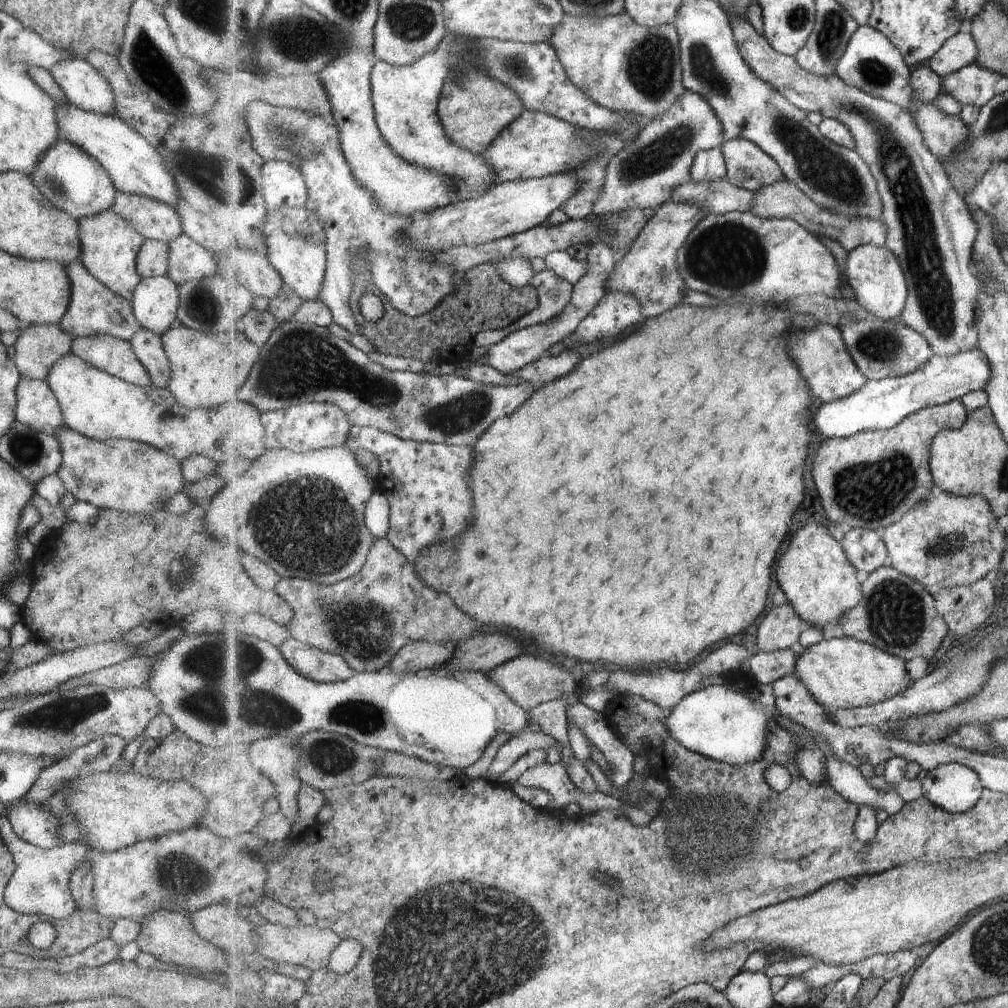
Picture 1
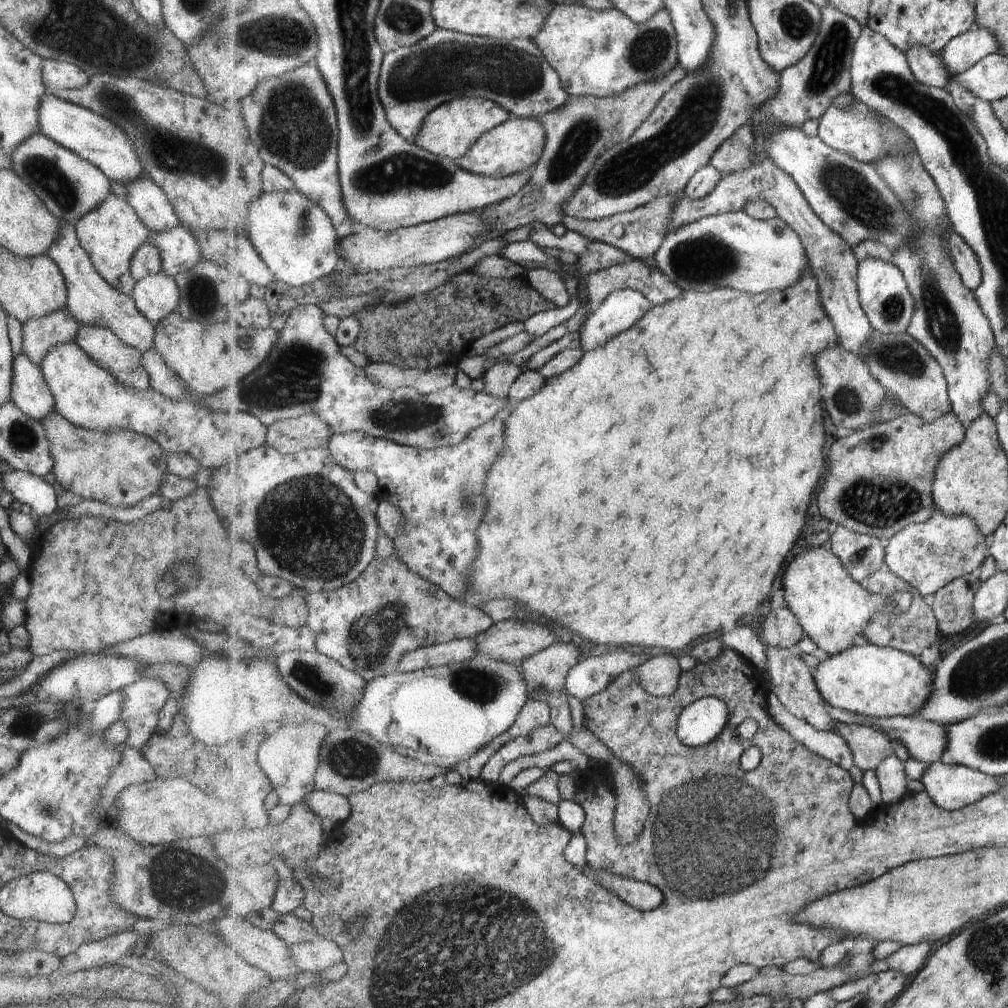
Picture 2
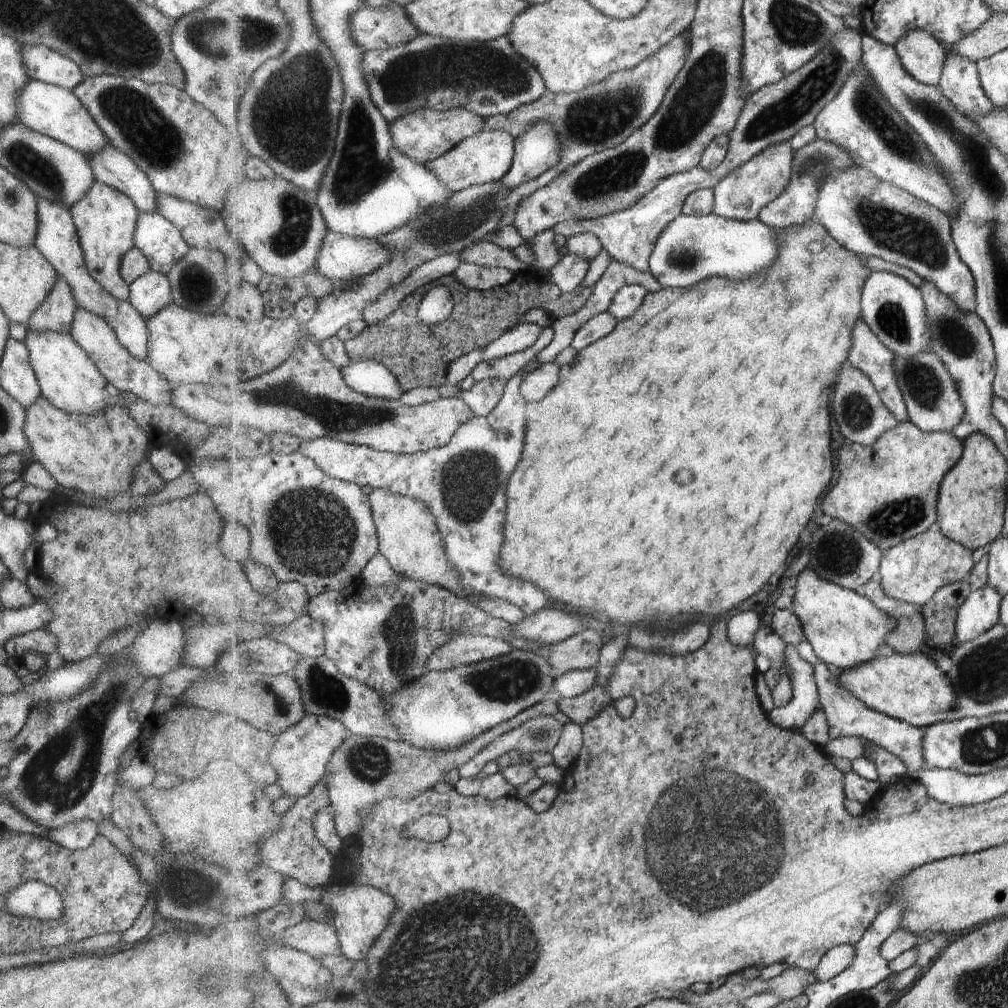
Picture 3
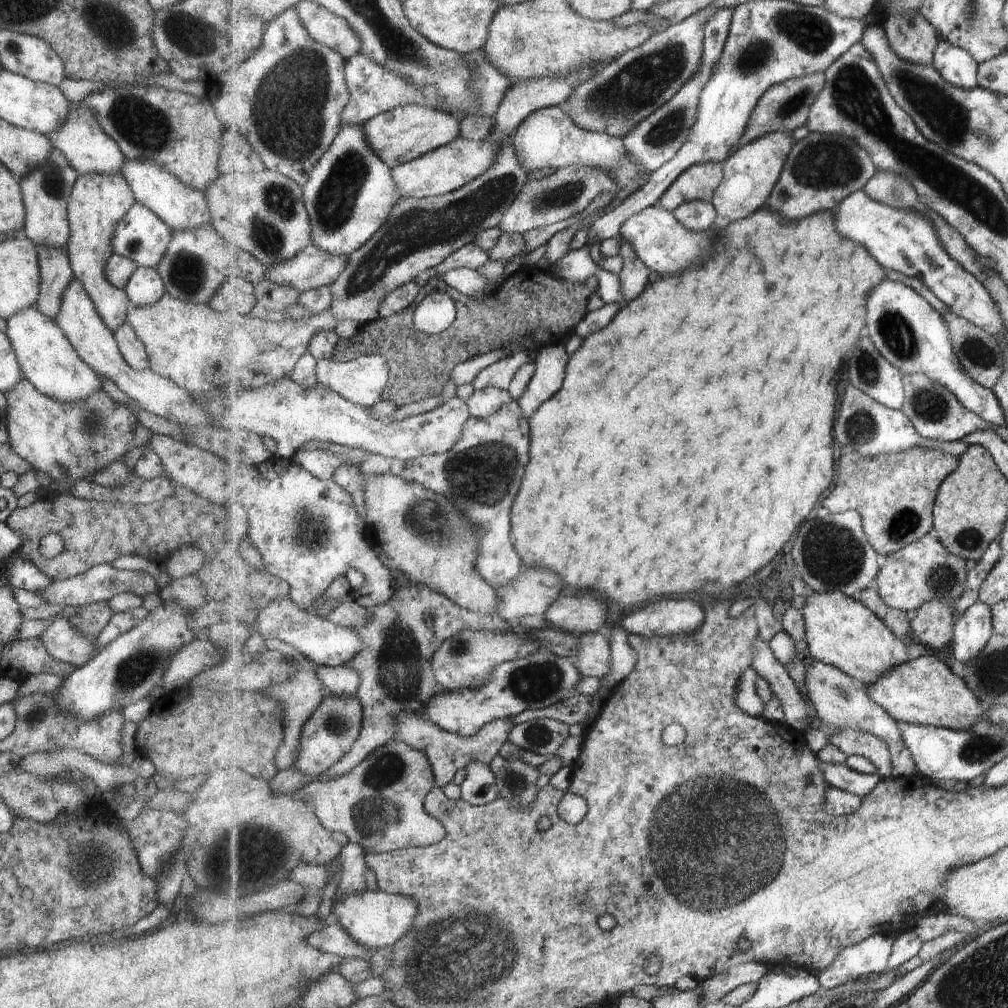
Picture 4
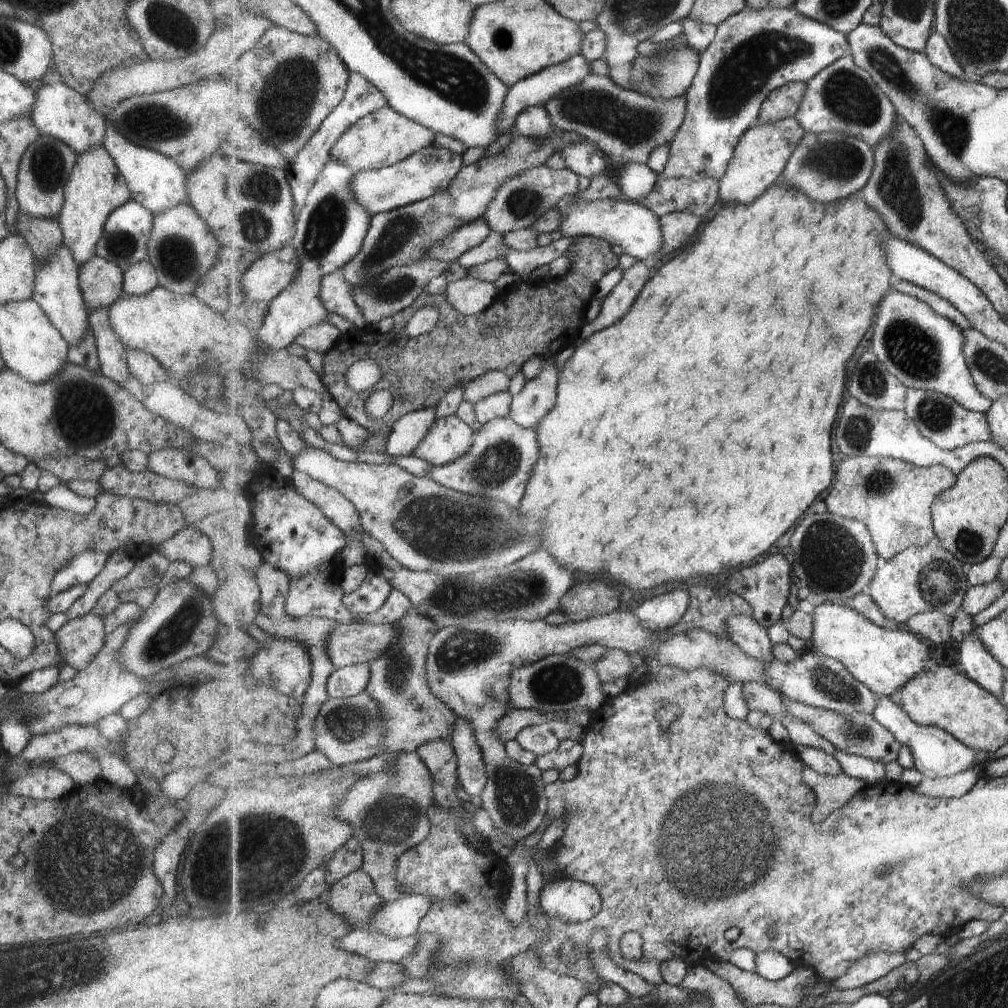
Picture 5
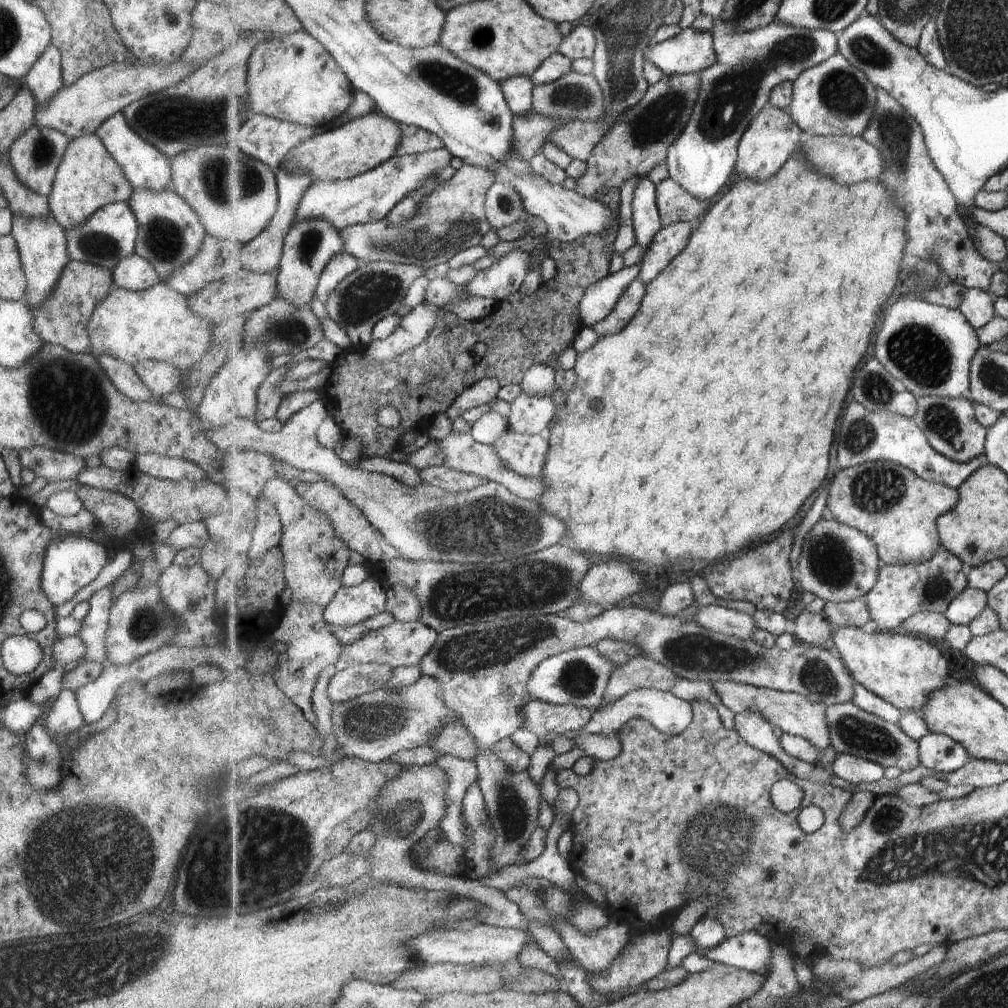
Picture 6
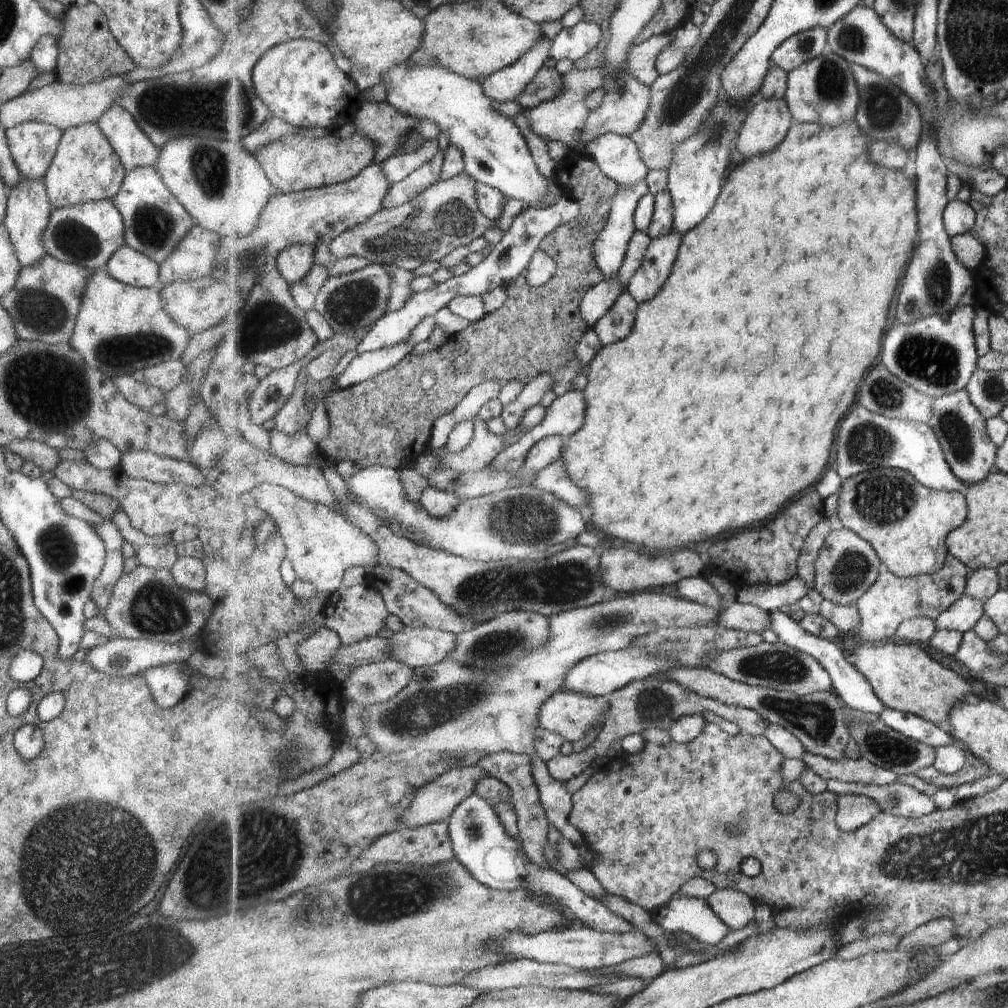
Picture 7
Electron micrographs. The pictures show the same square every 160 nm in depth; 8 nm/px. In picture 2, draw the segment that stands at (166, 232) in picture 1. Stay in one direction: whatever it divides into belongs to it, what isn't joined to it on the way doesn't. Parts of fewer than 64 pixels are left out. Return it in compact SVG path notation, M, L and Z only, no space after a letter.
M139 175L130 181L111 180L110 190L131 205L151 233L179 224L165 193L148 176Z

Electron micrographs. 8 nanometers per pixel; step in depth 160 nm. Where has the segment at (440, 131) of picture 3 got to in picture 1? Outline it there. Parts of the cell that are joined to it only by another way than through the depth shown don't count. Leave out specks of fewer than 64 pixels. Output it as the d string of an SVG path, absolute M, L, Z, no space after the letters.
M453 32L453 38L459 46L451 52L453 66L441 90L441 101L438 105L439 125L449 138L453 138L453 142L459 142L461 148L471 150L475 154L484 154L503 130L521 118L526 111L526 105L519 98L517 90L489 76L479 66L481 62L477 62L477 58L481 56L477 56L477 39L459 32Z

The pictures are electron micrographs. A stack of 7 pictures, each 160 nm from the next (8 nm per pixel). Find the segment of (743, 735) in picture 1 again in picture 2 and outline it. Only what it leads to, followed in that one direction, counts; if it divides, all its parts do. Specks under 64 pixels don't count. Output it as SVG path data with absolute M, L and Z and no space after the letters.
M715 697L702 698L691 703L678 718L679 738L687 746L705 746L719 738L728 718L726 702Z

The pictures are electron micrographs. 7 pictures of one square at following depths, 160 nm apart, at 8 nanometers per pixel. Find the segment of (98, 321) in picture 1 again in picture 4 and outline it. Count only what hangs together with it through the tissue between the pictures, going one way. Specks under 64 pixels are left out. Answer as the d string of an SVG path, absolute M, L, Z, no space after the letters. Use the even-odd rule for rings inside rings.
M51 149L42 163L35 165L32 171L17 181L25 214L22 236L29 237L37 245L43 243L66 250L69 230L66 206L77 175L78 172L69 166L65 155L60 150ZM123 322L114 330L113 337L123 360L133 370L146 371L149 369L145 347L126 322Z

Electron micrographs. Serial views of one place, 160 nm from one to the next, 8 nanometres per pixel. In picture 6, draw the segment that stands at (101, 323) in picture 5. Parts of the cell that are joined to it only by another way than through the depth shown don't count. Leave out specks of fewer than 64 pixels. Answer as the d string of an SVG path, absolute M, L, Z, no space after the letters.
M99 354L96 359L107 379L121 394L135 401L150 401L152 399L152 393L137 377L131 365L125 364L119 358L107 356L107 354Z

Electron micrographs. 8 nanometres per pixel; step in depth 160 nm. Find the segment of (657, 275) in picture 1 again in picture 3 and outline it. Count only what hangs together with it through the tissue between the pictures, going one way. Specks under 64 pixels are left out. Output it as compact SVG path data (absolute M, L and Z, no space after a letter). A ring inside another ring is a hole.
M789 142L769 146L753 160L739 166L714 189L715 210L713 213L725 219L741 221L756 220L761 210L784 194L795 175L794 151ZM860 319L855 324L855 328L853 328L851 336L853 336L853 347L851 348L849 358L851 364L853 364L855 368L859 368L859 370L867 372L867 376L873 380L875 388L879 390L879 396L881 396L883 403L886 404L887 408L891 410L891 413L900 422L910 421L908 409L901 392L901 388L899 388L899 384L897 382L897 376L895 376L895 352L887 348L887 346L879 340L879 336L875 334L873 328L871 328L865 320Z

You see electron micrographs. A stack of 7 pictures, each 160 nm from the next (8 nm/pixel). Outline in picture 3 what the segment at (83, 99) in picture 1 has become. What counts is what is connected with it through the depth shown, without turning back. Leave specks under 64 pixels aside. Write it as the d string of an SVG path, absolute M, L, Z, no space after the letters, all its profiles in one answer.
M21 46L19 54L29 79L71 90L84 80L77 64L45 46Z

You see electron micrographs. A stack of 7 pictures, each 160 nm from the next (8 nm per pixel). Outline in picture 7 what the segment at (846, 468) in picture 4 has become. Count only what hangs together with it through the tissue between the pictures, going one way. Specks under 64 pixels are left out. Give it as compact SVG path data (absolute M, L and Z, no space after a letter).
M877 468L865 474L844 479L837 504L838 524L854 530L870 542L879 558L900 577L930 575L941 570L949 558L946 538L967 522L968 502L963 491L938 491L927 488L910 473L901 469Z

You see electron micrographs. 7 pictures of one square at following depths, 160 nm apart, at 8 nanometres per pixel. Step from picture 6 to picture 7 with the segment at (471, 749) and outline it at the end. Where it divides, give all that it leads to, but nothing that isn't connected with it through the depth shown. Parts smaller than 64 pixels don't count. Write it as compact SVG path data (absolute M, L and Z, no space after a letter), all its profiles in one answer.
M501 751L490 753L479 761L487 774L502 780L510 789L514 798L514 806L519 819L520 841L526 855L533 863L549 868L544 858L544 848L548 842L550 822L542 805L537 783L533 774L532 758L524 754Z

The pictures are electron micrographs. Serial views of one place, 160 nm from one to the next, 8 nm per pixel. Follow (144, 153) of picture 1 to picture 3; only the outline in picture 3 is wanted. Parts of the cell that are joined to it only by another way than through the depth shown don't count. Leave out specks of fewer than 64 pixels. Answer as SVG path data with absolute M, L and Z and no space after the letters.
M29 79L29 82L23 84L23 88L15 94L15 106L17 106L15 116L20 124L73 148L86 158L93 156L103 146L109 146L109 140L97 128L95 118L92 118L83 104L75 98L71 89Z

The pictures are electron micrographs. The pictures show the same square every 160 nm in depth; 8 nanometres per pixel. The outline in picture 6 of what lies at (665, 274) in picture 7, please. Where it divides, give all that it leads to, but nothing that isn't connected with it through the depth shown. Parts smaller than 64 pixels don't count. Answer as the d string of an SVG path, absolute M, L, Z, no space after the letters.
M686 221L662 227L645 254L638 278L645 285L658 278L687 249L694 230L695 224Z

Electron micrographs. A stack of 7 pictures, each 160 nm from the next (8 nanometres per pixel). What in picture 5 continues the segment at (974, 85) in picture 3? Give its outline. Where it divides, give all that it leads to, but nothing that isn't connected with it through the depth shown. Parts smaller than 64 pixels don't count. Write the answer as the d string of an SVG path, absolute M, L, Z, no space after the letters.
M934 31L928 39L929 42L927 43L925 54L928 55L930 61L936 67L939 67L946 73L952 74L954 77L960 79L969 78L962 64L958 61L956 54L950 47L950 43L947 42L947 39L942 34Z

